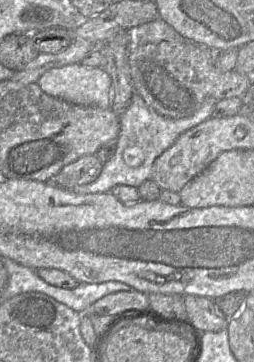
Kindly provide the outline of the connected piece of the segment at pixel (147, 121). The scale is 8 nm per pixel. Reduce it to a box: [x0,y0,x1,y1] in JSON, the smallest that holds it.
[70,92,217,193]

